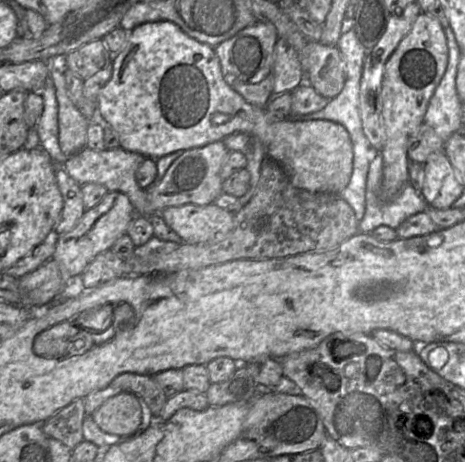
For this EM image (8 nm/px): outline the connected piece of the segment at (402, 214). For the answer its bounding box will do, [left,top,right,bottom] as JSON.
[358,153,428,233]

